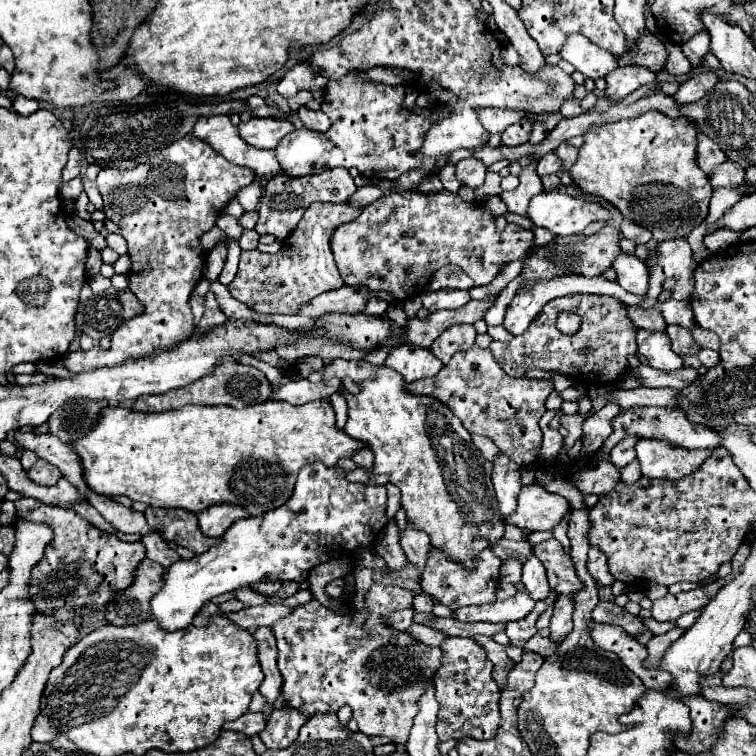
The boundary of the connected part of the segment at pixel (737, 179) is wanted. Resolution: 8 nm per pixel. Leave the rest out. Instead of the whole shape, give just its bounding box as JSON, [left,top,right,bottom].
[711,161,745,189]

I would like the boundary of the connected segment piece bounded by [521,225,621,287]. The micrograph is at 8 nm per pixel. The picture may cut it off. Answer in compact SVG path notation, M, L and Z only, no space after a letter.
M605 225L599 233L595 233L591 237L583 237L583 235L557 237L557 241L553 241L553 243L549 243L549 245L527 255L525 267L521 271L523 287L533 285L537 281L553 279L553 277L559 277L559 275L567 275L567 273L581 273L581 275L587 275L587 277L601 275L605 269L609 269L613 265L613 257L617 257L617 253L621 253L619 231L611 225Z

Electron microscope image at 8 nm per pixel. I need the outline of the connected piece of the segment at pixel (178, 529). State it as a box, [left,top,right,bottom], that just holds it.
[145,507,221,555]

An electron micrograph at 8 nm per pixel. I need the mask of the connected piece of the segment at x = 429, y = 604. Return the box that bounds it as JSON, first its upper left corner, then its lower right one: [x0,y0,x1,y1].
[413,595,433,613]

